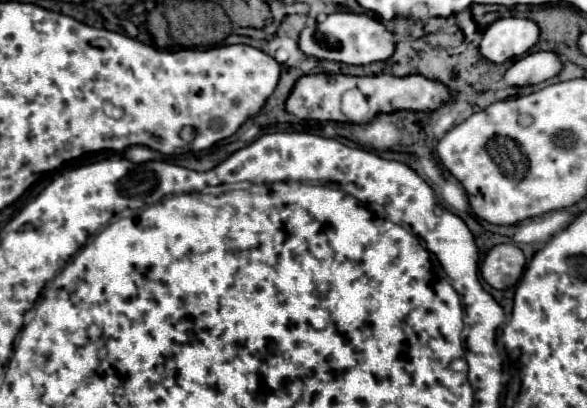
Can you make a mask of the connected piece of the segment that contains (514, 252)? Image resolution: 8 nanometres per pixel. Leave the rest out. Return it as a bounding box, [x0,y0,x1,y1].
[482,245,526,289]

